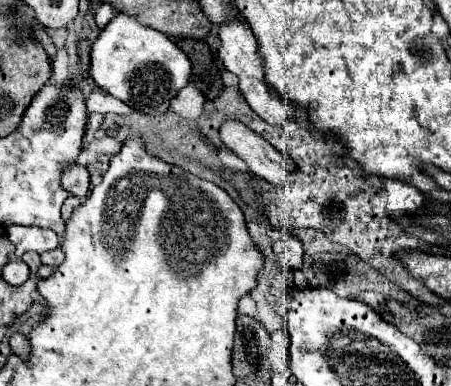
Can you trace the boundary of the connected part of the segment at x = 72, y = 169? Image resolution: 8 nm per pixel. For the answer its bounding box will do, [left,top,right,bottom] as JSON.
[62,162,90,196]

